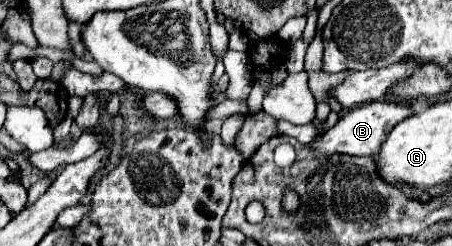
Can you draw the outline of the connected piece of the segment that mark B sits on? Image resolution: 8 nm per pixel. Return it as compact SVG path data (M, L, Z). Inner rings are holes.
M371 101L357 109L351 109L339 121L323 135L323 139L313 141L311 147L315 149L315 155L333 155L333 153L345 153L345 155L377 155L379 147L385 143L389 131L401 123L403 119L411 117L415 111L409 103L393 103L393 101Z

